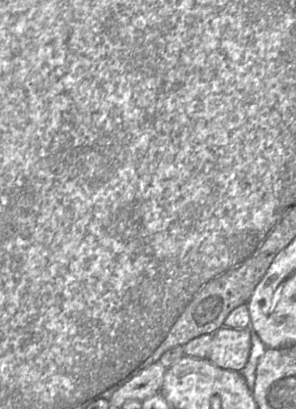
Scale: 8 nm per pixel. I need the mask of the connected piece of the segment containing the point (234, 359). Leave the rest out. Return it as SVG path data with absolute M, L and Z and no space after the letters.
M220 328L212 335L209 361L219 368L241 371L251 349L251 329Z

